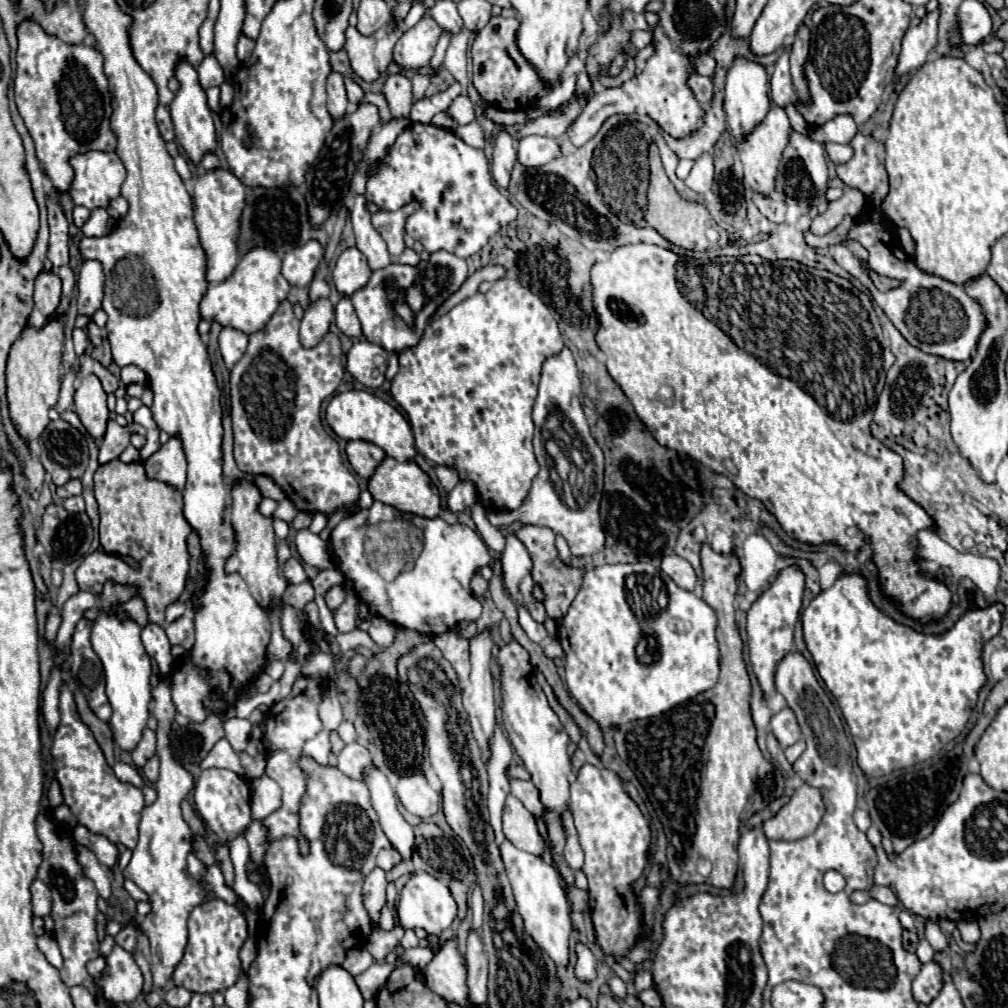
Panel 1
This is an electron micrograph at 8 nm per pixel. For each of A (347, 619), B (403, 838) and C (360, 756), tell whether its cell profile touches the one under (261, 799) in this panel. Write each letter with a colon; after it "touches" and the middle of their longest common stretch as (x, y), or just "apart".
A: apart
B: apart
C: apart

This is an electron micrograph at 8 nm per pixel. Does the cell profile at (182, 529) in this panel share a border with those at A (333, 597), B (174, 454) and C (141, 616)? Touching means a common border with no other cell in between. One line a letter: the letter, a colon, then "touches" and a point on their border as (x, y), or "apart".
A: apart
B: touches (159, 480)
C: touches (145, 606)

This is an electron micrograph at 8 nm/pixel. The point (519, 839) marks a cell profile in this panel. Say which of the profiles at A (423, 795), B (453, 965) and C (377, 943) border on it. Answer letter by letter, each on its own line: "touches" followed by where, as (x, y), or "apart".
A: apart
B: apart
C: apart

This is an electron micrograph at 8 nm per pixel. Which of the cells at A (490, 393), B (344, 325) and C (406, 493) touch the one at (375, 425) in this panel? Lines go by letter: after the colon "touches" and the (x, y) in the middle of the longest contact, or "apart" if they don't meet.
A: touches (411, 429)
B: apart
C: touches (398, 460)

